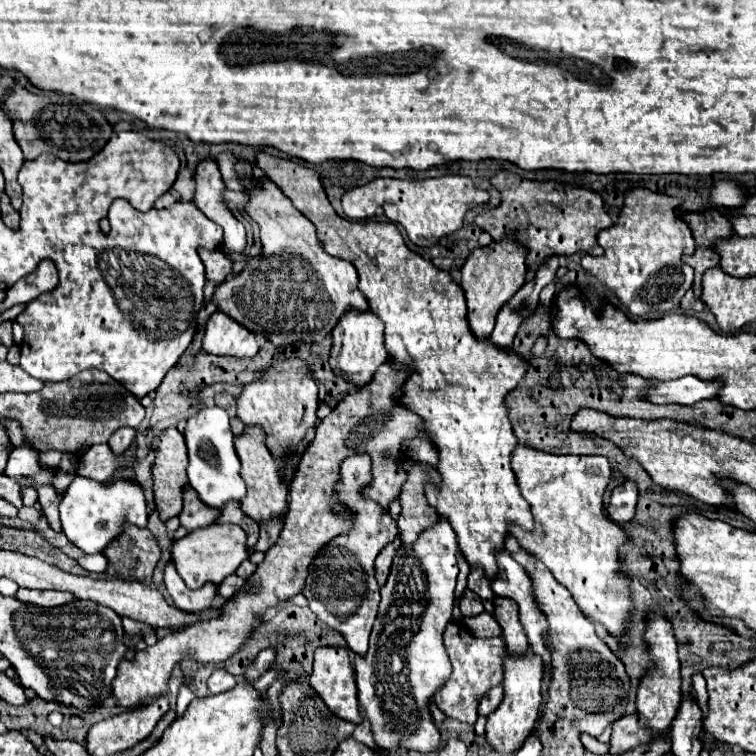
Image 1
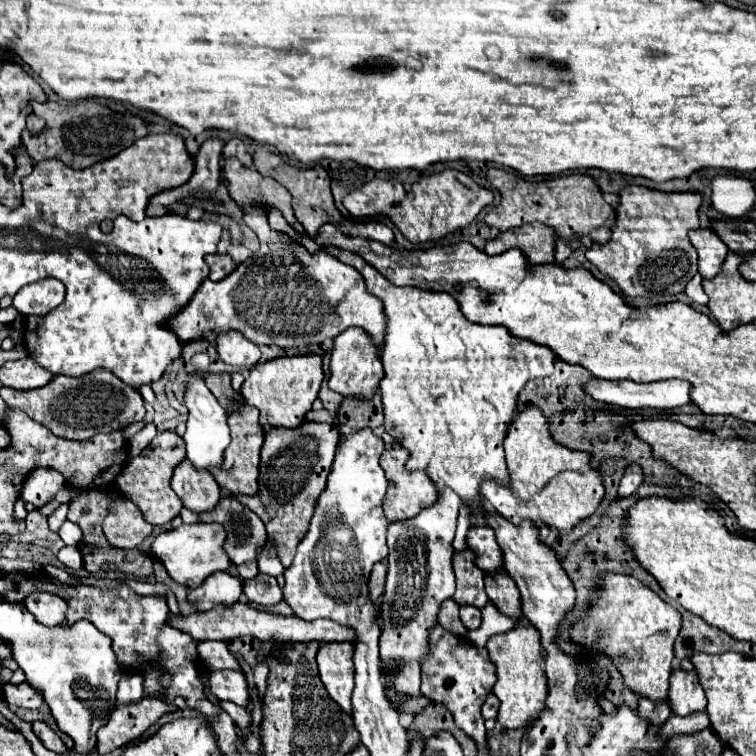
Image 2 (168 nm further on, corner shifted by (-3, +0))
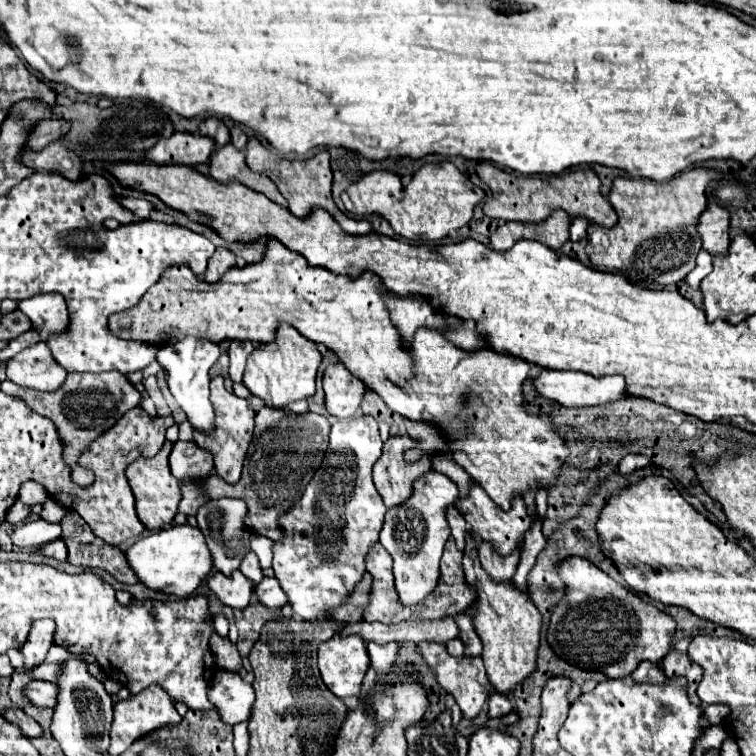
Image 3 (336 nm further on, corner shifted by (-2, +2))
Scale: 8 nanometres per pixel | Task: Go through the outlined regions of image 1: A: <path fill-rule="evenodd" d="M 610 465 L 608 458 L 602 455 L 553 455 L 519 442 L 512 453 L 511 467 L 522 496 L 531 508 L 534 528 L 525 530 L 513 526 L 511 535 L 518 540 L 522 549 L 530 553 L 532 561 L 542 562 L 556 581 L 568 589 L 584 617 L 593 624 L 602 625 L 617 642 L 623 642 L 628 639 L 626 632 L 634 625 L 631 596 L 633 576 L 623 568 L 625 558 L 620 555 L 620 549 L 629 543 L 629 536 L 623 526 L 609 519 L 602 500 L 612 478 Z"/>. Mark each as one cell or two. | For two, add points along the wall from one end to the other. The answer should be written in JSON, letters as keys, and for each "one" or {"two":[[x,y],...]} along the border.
{"A":"one"}

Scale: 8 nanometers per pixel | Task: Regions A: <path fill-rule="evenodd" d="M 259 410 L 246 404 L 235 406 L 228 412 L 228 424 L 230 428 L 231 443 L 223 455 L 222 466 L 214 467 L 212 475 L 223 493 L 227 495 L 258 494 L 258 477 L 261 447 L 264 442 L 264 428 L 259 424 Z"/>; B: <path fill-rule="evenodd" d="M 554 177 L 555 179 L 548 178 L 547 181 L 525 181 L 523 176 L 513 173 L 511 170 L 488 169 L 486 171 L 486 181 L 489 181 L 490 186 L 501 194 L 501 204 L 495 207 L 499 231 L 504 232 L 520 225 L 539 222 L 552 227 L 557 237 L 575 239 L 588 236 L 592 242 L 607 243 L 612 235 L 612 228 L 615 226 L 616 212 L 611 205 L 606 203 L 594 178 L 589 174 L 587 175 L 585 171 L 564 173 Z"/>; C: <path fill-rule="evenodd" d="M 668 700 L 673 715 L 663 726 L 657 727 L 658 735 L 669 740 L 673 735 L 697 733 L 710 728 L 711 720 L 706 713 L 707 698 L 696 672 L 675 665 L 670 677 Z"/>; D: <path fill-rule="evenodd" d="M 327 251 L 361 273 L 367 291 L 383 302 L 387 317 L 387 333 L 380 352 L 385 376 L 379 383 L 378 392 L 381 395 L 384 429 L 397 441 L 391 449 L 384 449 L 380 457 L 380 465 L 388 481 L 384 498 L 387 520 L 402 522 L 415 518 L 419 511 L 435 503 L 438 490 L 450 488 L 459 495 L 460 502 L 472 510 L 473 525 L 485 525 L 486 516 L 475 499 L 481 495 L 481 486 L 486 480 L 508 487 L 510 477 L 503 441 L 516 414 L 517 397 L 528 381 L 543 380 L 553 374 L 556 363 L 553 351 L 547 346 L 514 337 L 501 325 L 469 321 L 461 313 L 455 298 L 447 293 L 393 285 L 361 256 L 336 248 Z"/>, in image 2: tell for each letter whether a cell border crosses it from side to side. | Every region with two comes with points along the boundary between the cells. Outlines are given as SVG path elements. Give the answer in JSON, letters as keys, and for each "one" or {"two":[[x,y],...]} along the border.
{"A":"one","B":"one","C":{"two":[[705,711],[700,710],[685,715],[673,715]]},"D":{"two":[[397,444],[399,443],[408,451],[405,466],[409,470],[421,469],[438,489]]}}

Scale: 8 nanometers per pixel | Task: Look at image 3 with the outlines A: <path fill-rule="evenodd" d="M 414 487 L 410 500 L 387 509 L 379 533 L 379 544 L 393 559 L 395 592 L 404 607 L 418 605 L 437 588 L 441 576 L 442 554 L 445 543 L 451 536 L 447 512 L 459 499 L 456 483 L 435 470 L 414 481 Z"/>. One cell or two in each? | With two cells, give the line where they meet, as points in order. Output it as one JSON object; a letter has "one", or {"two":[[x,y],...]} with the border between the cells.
{"A":"one"}

